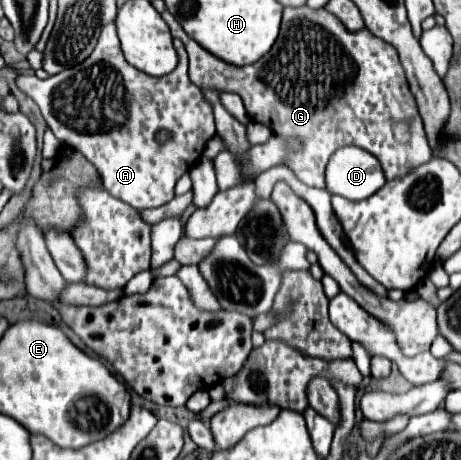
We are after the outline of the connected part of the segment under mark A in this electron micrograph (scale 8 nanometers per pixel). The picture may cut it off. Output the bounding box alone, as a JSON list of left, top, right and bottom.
[18,23,216,209]

